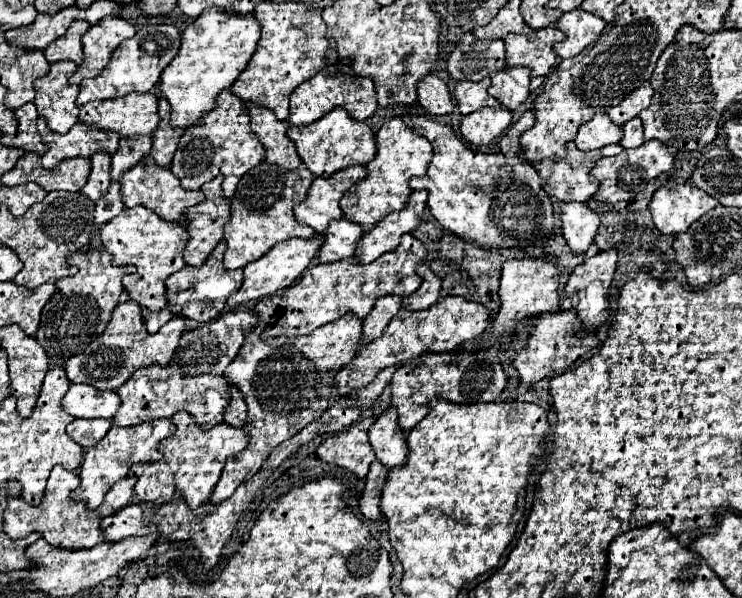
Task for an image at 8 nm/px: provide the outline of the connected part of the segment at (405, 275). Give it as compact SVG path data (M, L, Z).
M405 234L401 244L379 256L371 264L353 264L353 262L329 262L309 268L301 280L281 294L261 298L253 310L259 314L259 320L265 324L265 336L301 336L311 334L315 328L339 320L345 312L353 312L359 318L365 318L379 296L397 294L409 296L421 286L417 268L425 262L427 250L413 234Z

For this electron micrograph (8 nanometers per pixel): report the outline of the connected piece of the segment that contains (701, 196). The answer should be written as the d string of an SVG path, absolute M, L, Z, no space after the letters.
M675 184L671 188L659 188L651 198L653 222L661 234L681 234L687 232L693 222L697 222L707 210L713 210L719 202L709 198L703 190L693 184Z

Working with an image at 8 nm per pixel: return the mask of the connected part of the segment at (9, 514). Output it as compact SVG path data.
M55 466L51 470L51 476L47 480L47 490L45 498L39 506L31 506L19 498L9 498L7 510L5 510L5 532L11 538L25 538L31 532L39 532L51 546L57 548L67 548L67 550L81 550L81 548L91 548L99 542L103 542L103 532L101 532L101 518L115 514L117 510L125 508L133 500L133 486L135 486L135 476L129 474L127 478L121 478L111 486L111 490L105 494L105 500L99 508L91 510L85 502L73 500L71 492L79 486L79 476L77 472L65 470L63 466Z

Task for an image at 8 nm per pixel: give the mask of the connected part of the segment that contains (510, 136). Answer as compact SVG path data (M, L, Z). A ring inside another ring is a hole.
M521 122L517 124L513 124L511 128L509 128L509 132L501 138L501 152L505 154L505 156L517 156L519 154L519 138L521 138L521 134L525 132L525 128L527 126L521 126Z

